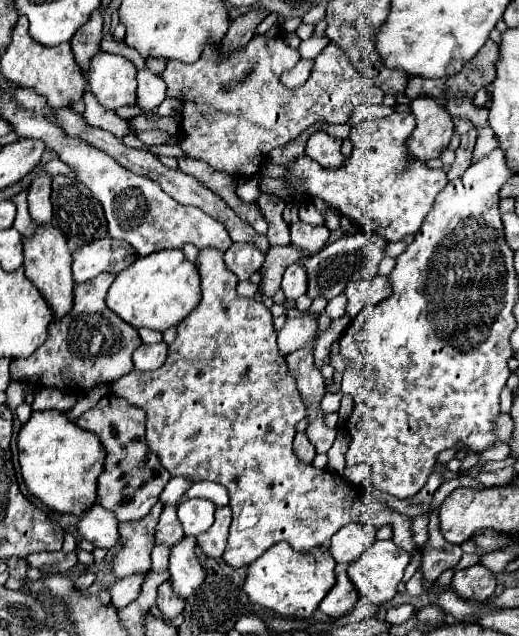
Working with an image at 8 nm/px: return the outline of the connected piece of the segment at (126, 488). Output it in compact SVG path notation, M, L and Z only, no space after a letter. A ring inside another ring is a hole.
M109 393L101 397L95 407L85 411L77 419L77 425L81 429L95 433L107 451L105 471L99 475L99 485L97 485L99 503L111 509L117 521L121 523L143 519L159 499L167 481L171 479L167 469L163 469L159 457L151 453L151 449L147 447L143 409L123 401L123 397L115 393Z

